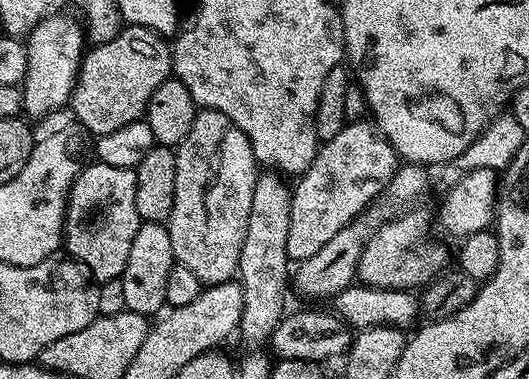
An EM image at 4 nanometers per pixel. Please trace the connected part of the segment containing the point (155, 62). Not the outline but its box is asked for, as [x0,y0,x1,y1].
[69,26,172,136]

